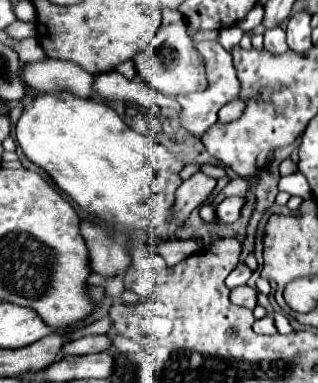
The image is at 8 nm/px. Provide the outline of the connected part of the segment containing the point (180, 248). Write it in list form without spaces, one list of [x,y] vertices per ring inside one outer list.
[[[170,241],[170,243],[160,243],[160,245],[152,245],[152,251],[160,253],[166,261],[168,267],[178,265],[182,259],[190,257],[192,253],[200,251],[200,243],[198,241]]]

